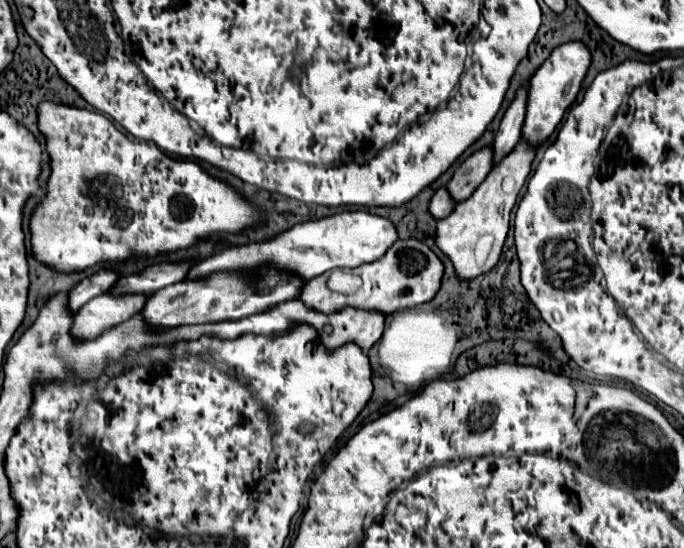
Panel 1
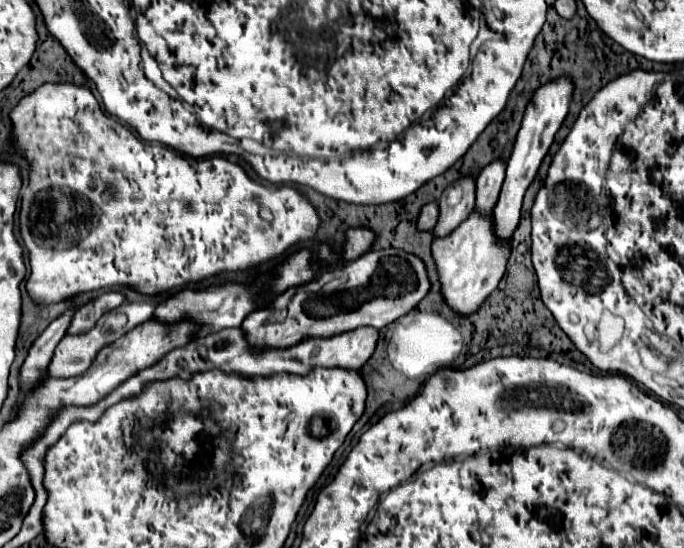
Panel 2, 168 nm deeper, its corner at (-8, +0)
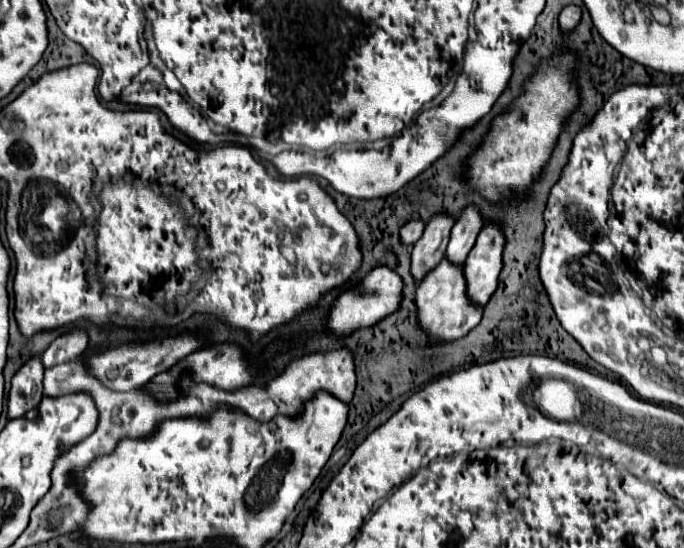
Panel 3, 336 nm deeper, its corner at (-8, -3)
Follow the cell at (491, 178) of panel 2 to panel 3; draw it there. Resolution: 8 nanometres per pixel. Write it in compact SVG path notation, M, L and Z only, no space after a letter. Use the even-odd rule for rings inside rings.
M469 206L463 210L463 214L457 218L455 226L451 228L451 238L449 238L449 246L445 252L445 258L453 264L453 266L461 266L469 254L469 250L475 244L477 234L481 232L483 222L479 216L479 210Z

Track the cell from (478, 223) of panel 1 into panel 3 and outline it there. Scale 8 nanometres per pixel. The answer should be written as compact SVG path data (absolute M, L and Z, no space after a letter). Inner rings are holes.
M443 260L435 270L431 270L427 278L423 278L423 282L415 292L415 304L417 304L417 326L427 334L425 346L449 344L453 340L459 340L483 318L483 308L471 304L471 300L465 294L463 268L461 266L453 268L447 260Z

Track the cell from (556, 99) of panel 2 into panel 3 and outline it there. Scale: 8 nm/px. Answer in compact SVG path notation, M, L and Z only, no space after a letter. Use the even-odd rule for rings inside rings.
M489 224L479 232L477 242L463 264L467 298L471 298L475 306L483 308L497 288L497 278L503 266L503 244L503 232Z

